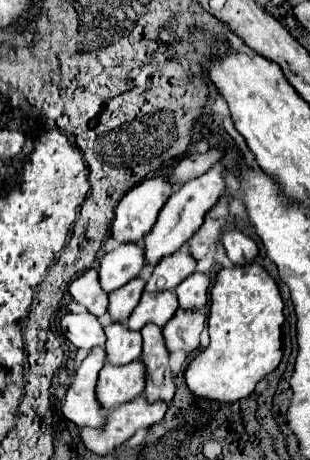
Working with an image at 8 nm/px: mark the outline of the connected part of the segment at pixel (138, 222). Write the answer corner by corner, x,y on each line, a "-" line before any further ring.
165,176
145,180
143,184
129,190
117,210
111,224
111,238
117,242
141,242
153,228
159,210
173,194
173,188
167,186

